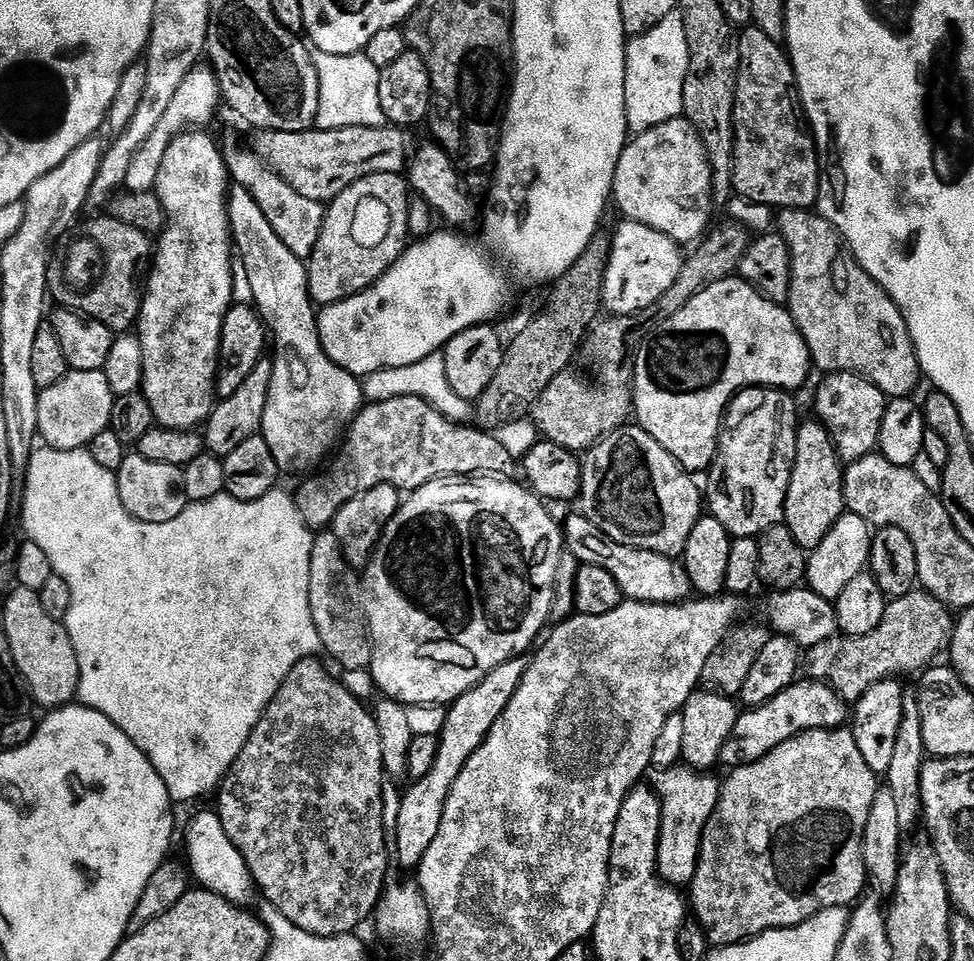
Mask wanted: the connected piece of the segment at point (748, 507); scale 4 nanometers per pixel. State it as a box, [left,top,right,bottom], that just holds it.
[706,388,796,537]

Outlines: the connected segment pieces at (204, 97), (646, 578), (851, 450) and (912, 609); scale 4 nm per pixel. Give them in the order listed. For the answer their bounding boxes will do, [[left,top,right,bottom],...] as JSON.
[[124,66,221,192],[562,514,673,604],[816,371,886,462],[811,590,954,705]]

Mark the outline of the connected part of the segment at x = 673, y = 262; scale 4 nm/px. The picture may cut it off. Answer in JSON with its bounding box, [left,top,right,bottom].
[600,219,685,316]

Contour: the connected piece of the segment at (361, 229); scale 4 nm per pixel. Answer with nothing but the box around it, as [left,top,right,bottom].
[306,198,409,304]

